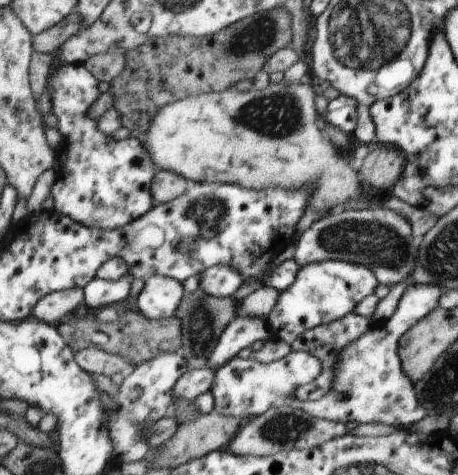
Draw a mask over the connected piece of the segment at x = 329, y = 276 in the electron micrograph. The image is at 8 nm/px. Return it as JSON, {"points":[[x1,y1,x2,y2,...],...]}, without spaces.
{"points":[[331,259,300,267,294,283,288,290,279,294,278,301,271,311,271,339,283,340,290,345,300,334,344,318,352,313,364,298,374,295,378,285,371,267,353,264,345,259]]}

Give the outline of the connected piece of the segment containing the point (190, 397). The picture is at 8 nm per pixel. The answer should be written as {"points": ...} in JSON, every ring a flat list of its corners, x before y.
{"points":[[209,367,187,370,173,388,174,400,193,402,199,395,211,390,216,374,217,370]]}

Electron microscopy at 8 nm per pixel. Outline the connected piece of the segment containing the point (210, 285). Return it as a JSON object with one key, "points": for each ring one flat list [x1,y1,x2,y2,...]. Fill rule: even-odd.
{"points":[[215,265,202,273,199,286,217,298,232,297,243,284,240,270,229,265]]}

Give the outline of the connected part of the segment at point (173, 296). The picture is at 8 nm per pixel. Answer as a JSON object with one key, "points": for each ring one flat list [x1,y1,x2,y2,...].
{"points":[[151,277,145,280,144,289,136,298,138,310,150,318,159,320,175,317,185,297,183,284,172,278]]}

